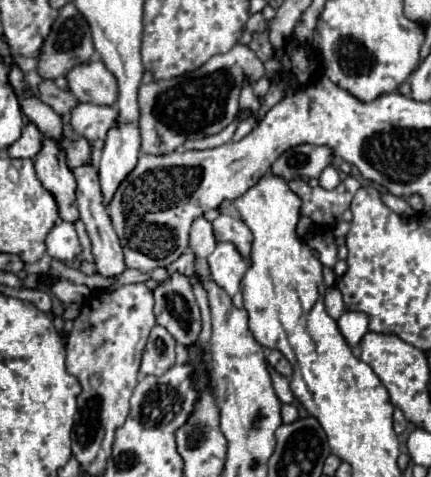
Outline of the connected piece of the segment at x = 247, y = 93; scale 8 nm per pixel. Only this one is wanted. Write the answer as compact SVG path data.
M242 88L240 92L240 108L250 108L252 112L256 112L260 108L260 100L256 96L252 96L252 88Z

